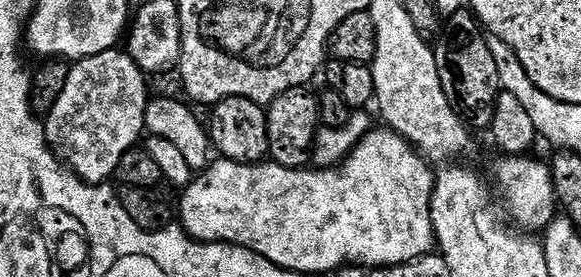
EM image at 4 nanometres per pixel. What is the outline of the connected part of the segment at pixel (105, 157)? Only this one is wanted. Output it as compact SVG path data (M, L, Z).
M123 49L97 53L93 57L78 60L71 67L65 89L61 97L57 97L57 105L53 105L53 109L45 117L47 146L54 151L55 158L66 164L83 182L92 185L106 184L114 176L117 161L121 161L121 157L125 157L125 153L138 144L135 142L142 135L142 139L144 138L143 121L149 102L147 82L148 76Z

